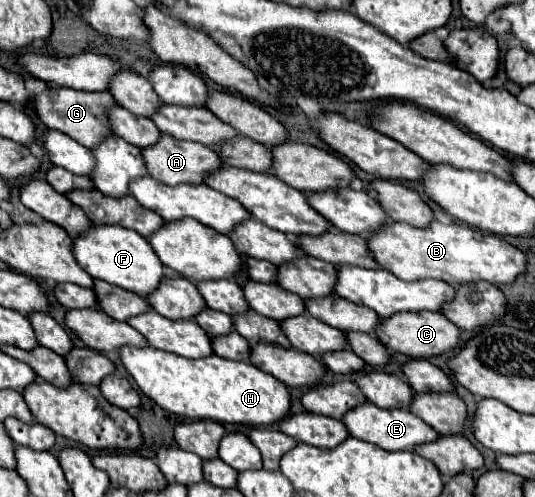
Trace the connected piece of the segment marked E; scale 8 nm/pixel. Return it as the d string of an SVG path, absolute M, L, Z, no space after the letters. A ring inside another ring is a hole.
M368 401L360 403L354 411L348 411L342 417L342 423L352 437L374 443L386 451L412 451L414 445L438 439L438 433L432 431L424 421L416 419L416 415L412 415L408 409L380 409Z

